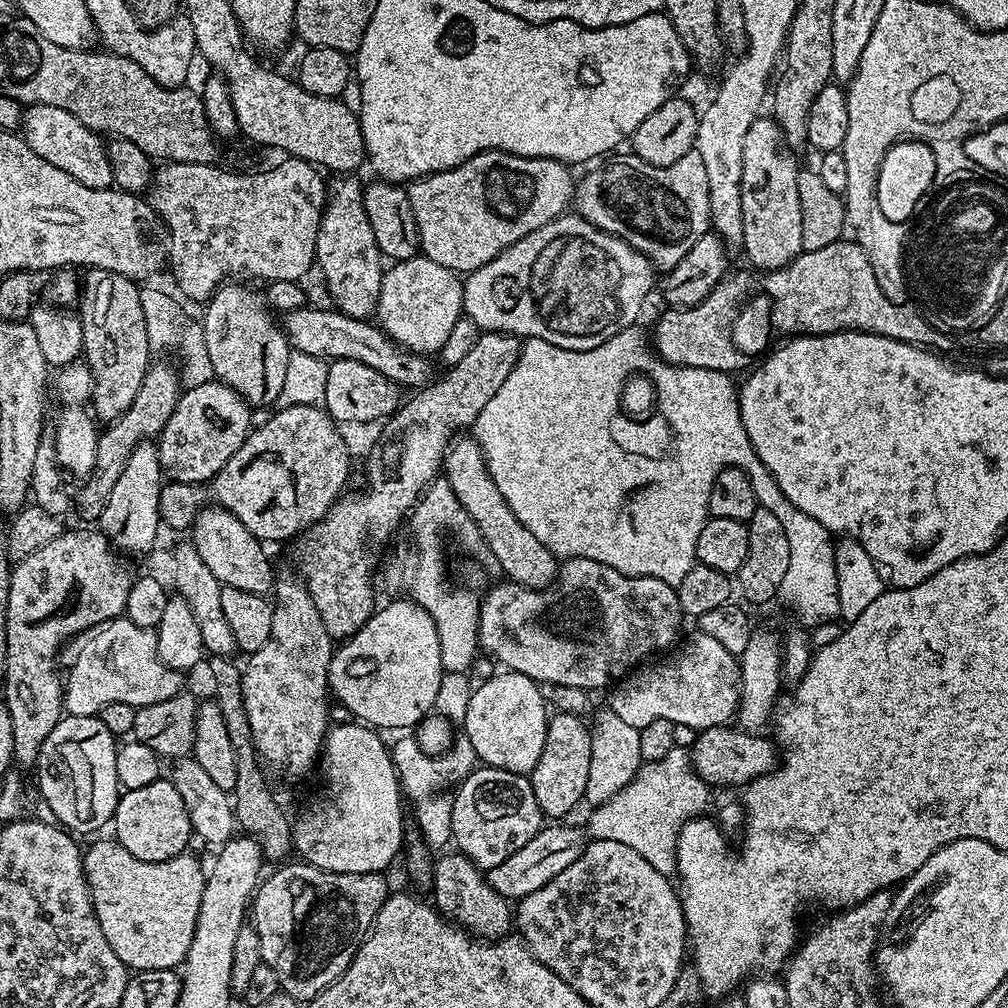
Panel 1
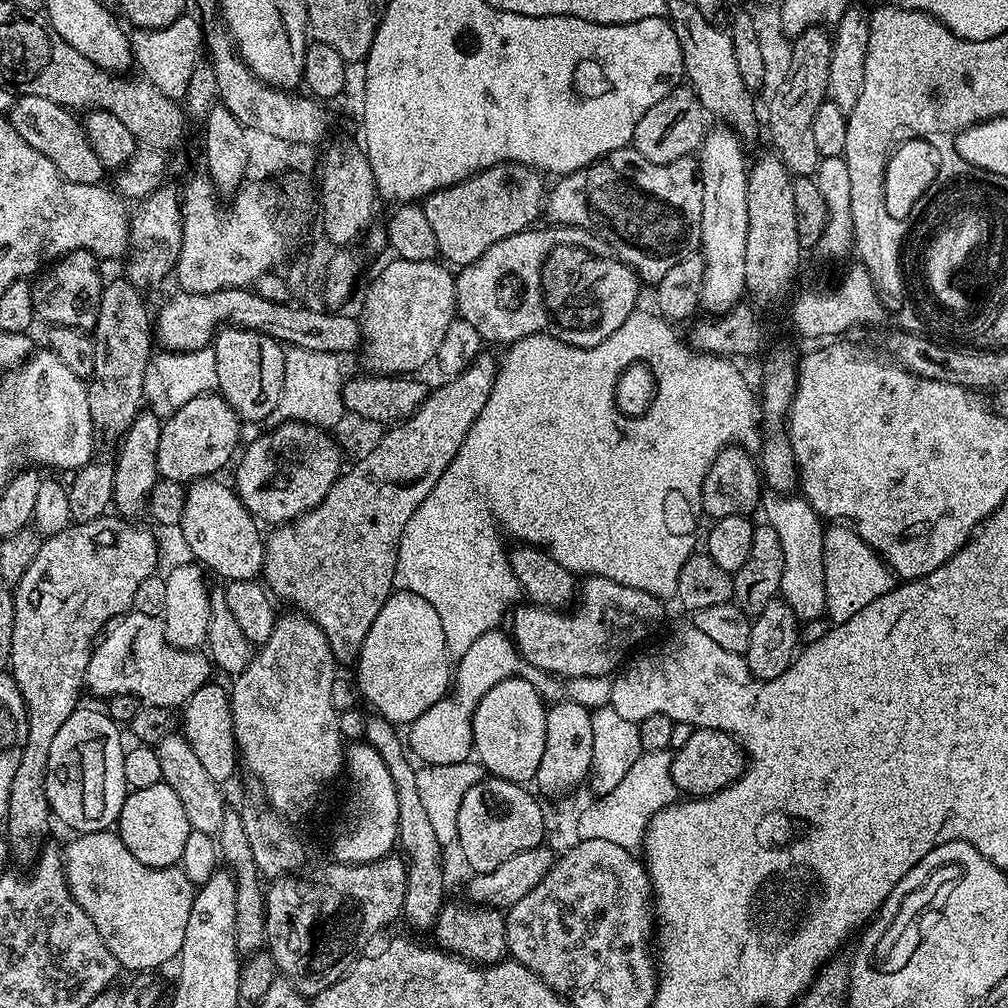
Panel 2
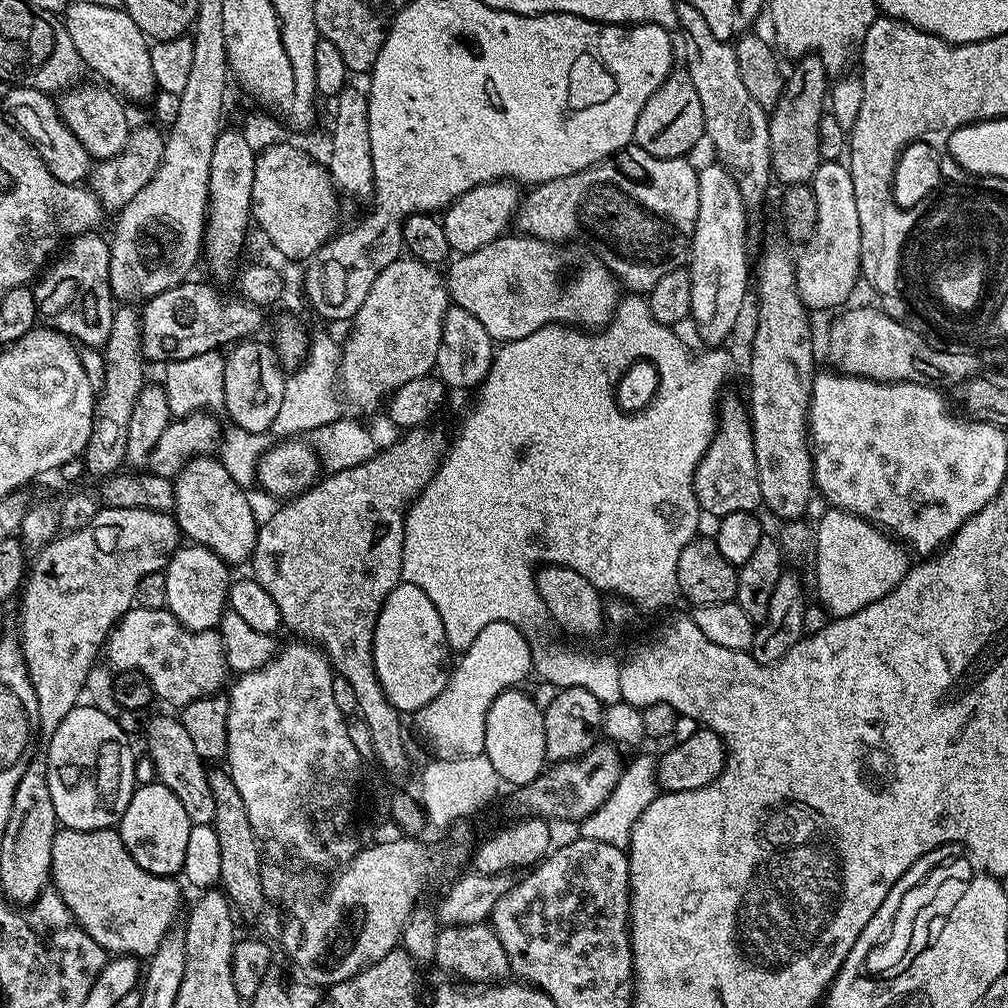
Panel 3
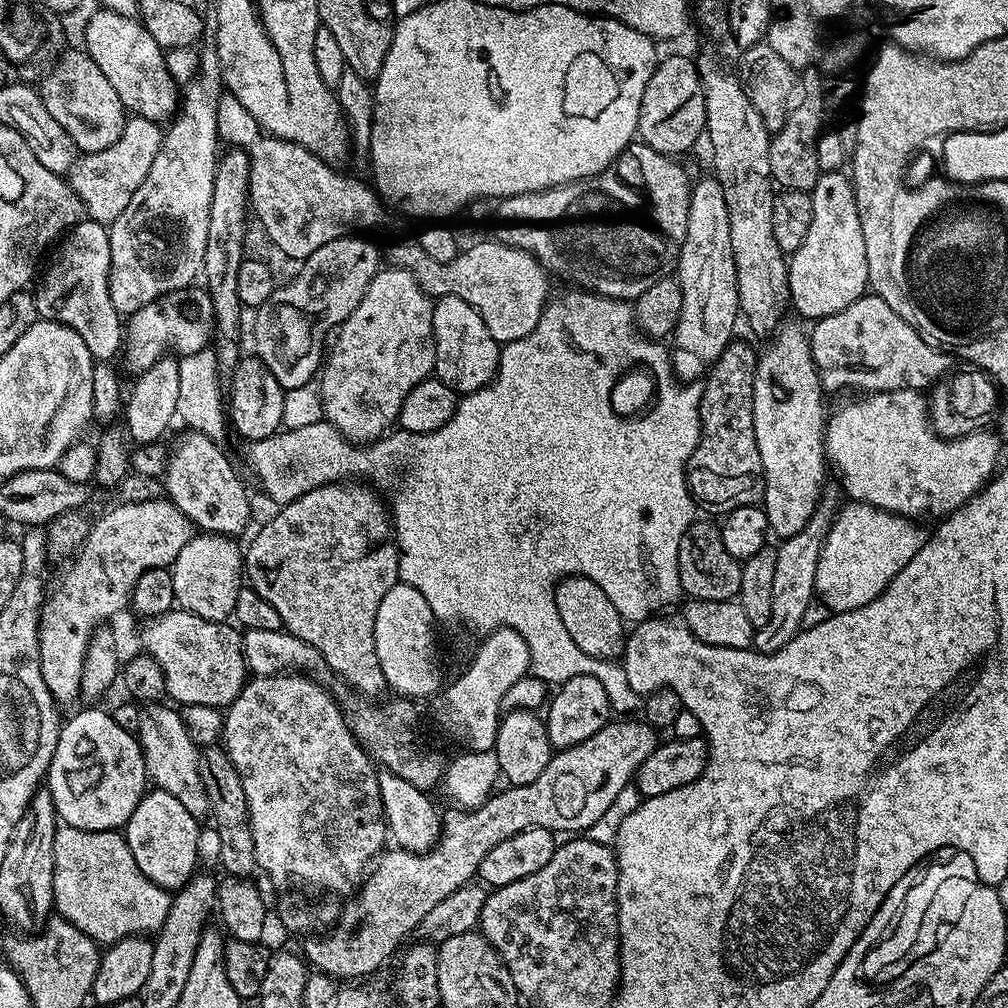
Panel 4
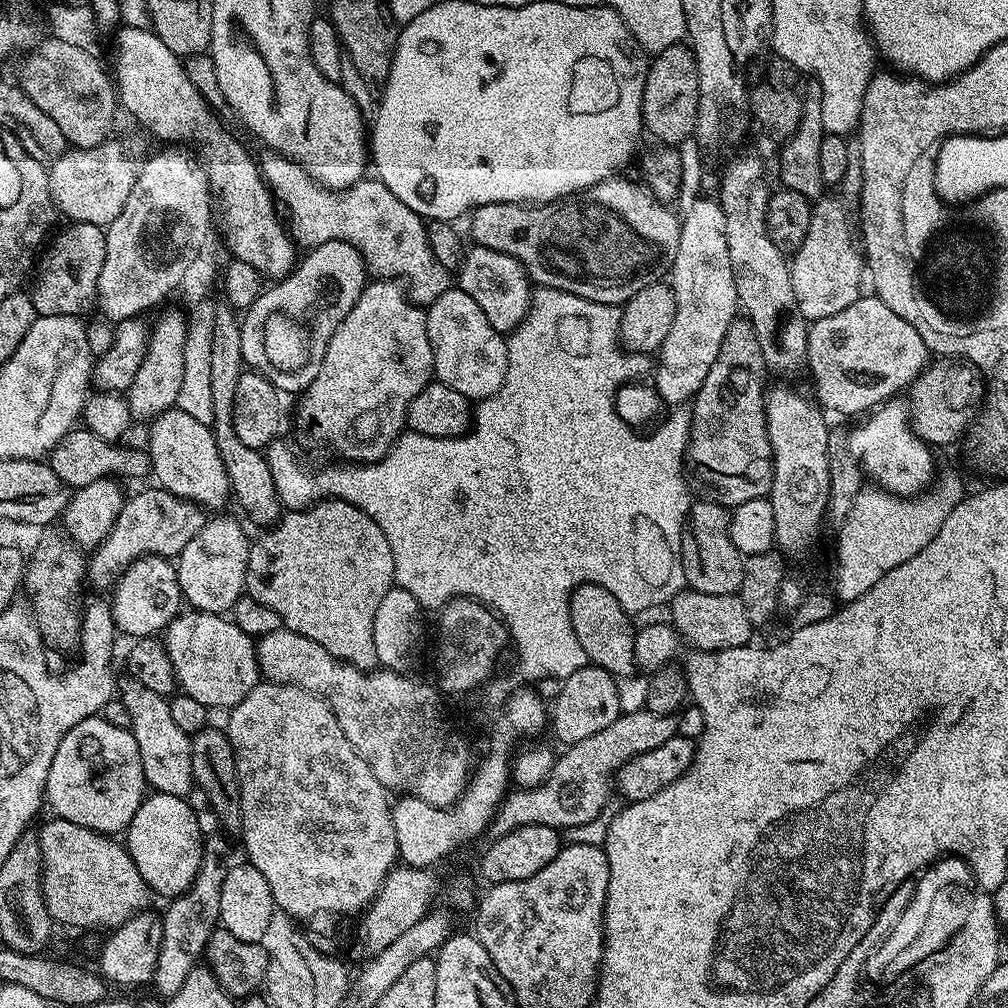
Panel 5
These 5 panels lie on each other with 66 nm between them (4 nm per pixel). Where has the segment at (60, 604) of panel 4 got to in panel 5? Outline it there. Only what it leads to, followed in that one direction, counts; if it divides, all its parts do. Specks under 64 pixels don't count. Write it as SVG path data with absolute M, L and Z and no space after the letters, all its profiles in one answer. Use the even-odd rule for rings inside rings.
M151 487L125 499L124 509L118 514L114 526L91 553L86 572L94 587L111 589L120 575L143 556L179 556L186 542L190 542L190 538L194 538L194 534L198 534L206 523L206 512L201 505L178 498L165 488Z

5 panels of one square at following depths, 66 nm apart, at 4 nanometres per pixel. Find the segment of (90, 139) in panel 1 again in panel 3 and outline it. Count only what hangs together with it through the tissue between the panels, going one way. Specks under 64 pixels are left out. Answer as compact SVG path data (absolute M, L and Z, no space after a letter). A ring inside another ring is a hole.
M12 86L2 97L2 104L5 112L3 115L27 136L29 144L36 149L42 162L48 167L50 174L58 178L58 182L80 184L89 179L94 161L88 155L86 146L82 146L82 142L74 138L74 130L70 130L70 126L66 126L66 122L60 117L57 101L49 93Z

